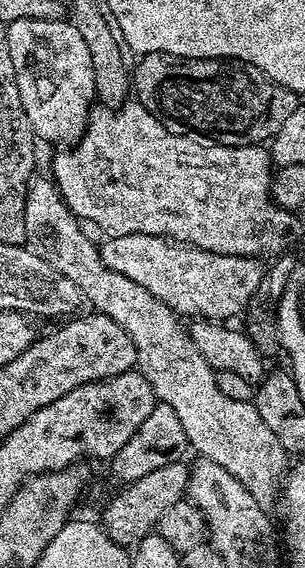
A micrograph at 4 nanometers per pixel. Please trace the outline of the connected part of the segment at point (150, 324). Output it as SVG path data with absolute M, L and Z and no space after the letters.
M49 177L31 178L24 200L25 245L33 254L40 256L40 260L44 260L48 268L60 272L60 276L68 276L68 280L72 280L72 284L76 284L76 288L82 293L83 299L94 305L91 307L97 313L116 320L116 324L120 324L120 328L128 332L128 336L136 344L137 373L142 374L144 380L148 380L155 399L168 404L168 408L176 412L180 425L184 427L187 443L193 449L195 446L205 461L228 468L228 472L232 472L232 476L236 476L236 480L240 480L240 484L244 484L244 488L252 494L252 500L256 500L256 504L263 508L270 508L273 502L275 505L288 473L288 455L280 440L276 440L276 436L266 427L264 420L260 420L260 412L256 412L253 402L232 400L229 396L224 396L224 392L220 392L220 387L216 384L215 370L210 367L208 360L204 360L204 356L200 356L187 327L185 325L182 327L183 319L175 314L172 307L156 300L156 296L152 296L148 288L140 288L140 284L128 280L128 276L112 272L102 263L99 247L88 236L84 236L84 232L80 232L78 224L79 219L75 218L68 204L64 204L64 200L58 195L58 187Z

